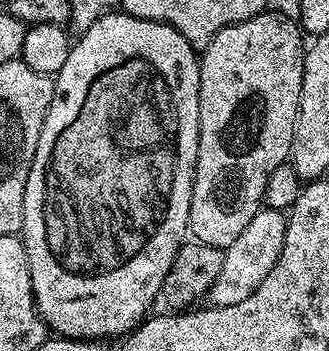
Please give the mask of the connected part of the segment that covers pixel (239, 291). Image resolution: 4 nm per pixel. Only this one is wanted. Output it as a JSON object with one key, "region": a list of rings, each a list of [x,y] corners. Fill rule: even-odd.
{"region":[[[262,206],[260,211],[251,217],[247,229],[239,233],[238,239],[230,247],[224,248],[225,256],[223,265],[219,269],[219,277],[215,277],[215,285],[211,285],[207,296],[210,307],[226,307],[227,305],[239,305],[246,297],[251,297],[259,285],[263,285],[263,277],[275,269],[275,261],[283,253],[283,241],[287,233],[286,212],[276,211],[267,206]]]}

